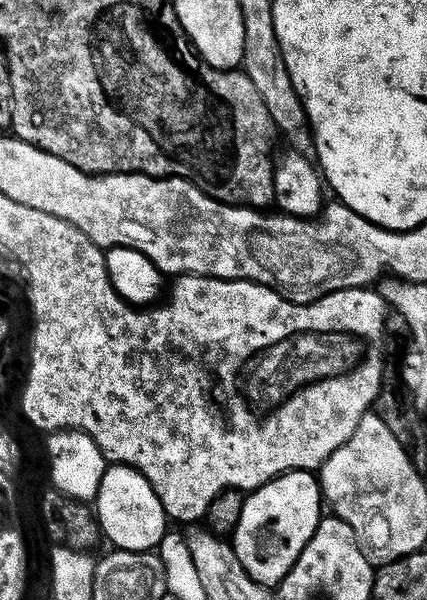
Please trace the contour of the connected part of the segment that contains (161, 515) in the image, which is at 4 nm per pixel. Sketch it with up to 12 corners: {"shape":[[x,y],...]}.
{"shape":[[107,466],[101,534],[121,551],[155,550],[168,518],[153,487]]}

